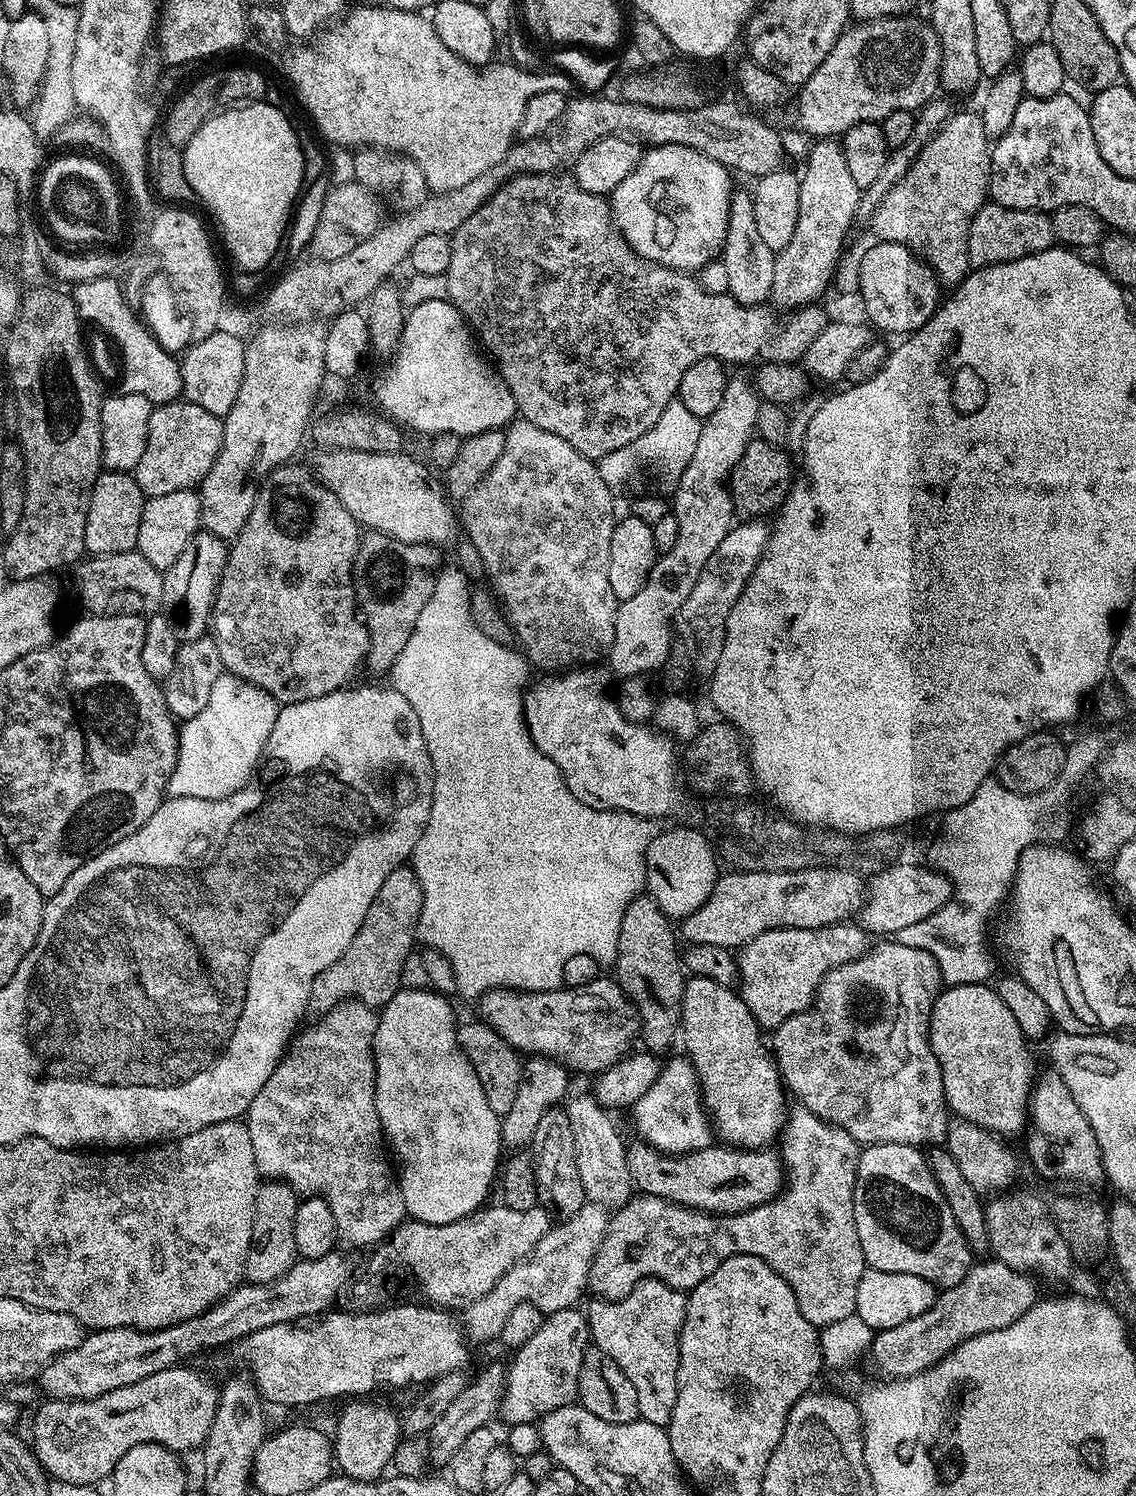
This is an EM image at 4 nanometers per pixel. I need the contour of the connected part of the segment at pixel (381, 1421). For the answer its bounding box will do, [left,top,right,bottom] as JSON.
[331,1398,402,1480]

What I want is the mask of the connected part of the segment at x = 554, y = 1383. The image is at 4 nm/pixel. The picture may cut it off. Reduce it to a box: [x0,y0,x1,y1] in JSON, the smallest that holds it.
[498,1306,590,1425]

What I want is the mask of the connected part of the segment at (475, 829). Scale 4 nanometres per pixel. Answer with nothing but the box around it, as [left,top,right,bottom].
[390,567,658,1001]

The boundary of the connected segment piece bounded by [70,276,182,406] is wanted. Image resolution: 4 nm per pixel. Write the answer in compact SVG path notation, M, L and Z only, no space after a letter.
M103 276L88 280L85 284L75 285L71 289L72 301L81 321L97 324L112 335L114 343L120 347L120 356L124 359L123 391L130 394L142 394L153 406L170 404L181 399L182 378L180 377L180 360L171 352L167 352L148 328L141 317L124 300L124 290L116 276Z

